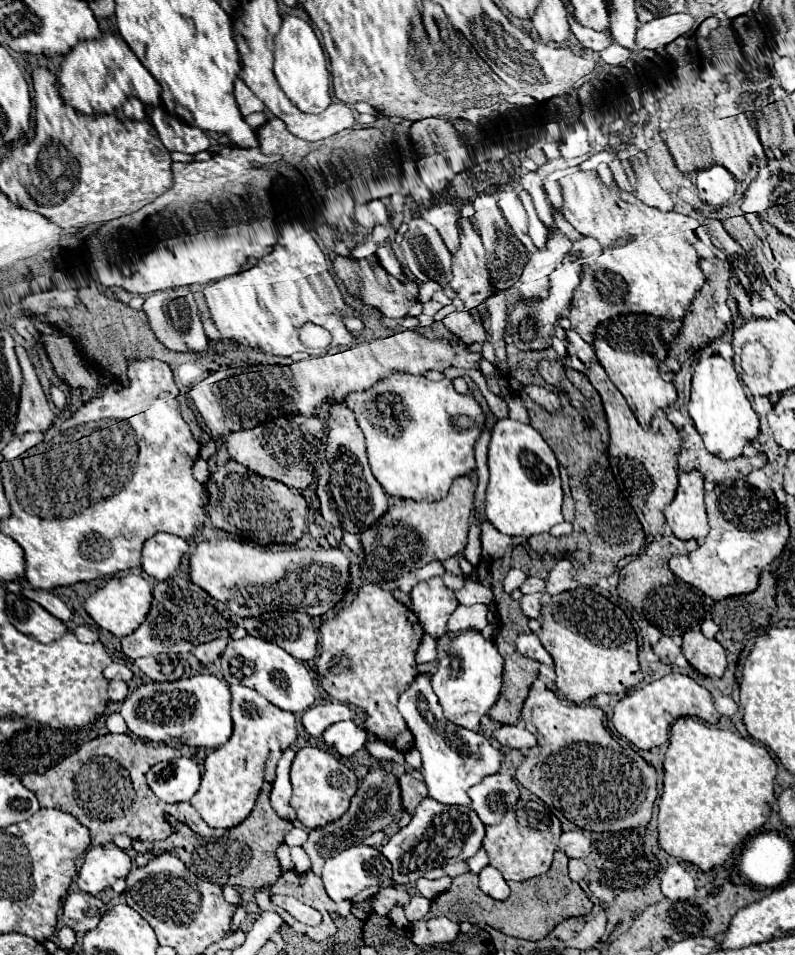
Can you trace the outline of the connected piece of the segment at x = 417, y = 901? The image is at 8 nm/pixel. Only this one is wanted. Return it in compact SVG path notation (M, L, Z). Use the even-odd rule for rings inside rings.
M414 896L408 906L404 908L404 914L410 922L416 922L416 920L422 920L426 914L430 912L430 900L424 898L424 896Z

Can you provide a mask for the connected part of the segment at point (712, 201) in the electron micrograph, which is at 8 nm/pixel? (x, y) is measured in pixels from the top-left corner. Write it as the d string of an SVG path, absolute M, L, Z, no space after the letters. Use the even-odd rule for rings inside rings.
M710 166L694 174L694 184L700 198L710 206L726 204L736 192L736 178L724 166Z

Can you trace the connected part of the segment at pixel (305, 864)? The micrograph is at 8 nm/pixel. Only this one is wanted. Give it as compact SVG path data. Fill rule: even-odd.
M294 846L290 852L292 852L294 866L296 866L298 870L308 870L308 868L310 868L310 858L308 858L308 854L306 854L300 846Z

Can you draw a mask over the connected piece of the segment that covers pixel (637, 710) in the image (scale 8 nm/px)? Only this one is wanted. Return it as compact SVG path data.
M668 674L638 690L628 692L616 704L612 722L626 740L636 744L640 750L650 750L666 742L672 722L678 720L680 716L696 716L708 724L718 724L718 718L720 718L720 714L714 708L712 694L704 686L696 684L692 678L684 674Z

